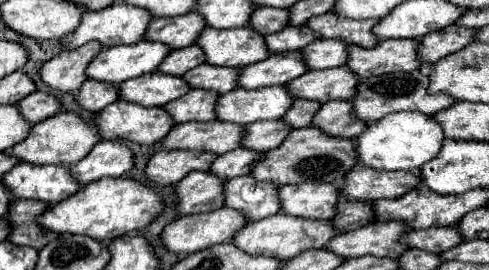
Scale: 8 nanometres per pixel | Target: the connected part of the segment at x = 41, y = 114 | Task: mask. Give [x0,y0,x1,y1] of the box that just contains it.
[19,92,61,124]

